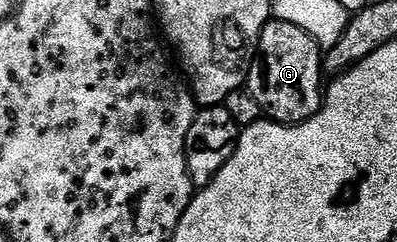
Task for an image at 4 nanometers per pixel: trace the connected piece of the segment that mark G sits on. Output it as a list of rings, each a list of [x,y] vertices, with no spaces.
[[[275,18],[269,20],[260,35],[260,47],[255,61],[248,72],[246,90],[258,102],[261,113],[277,124],[301,124],[315,116],[322,103],[322,49],[314,37],[306,30],[294,26],[290,22],[282,22]]]

